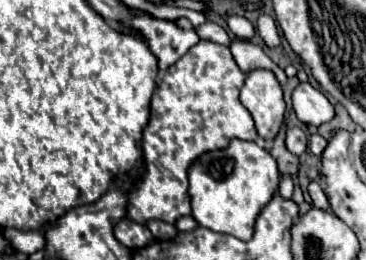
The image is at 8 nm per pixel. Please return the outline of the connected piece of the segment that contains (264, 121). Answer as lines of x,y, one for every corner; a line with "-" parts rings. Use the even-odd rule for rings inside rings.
269,70
249,72
239,100
251,112
259,138
273,140
281,130
285,114
283,90
275,74

